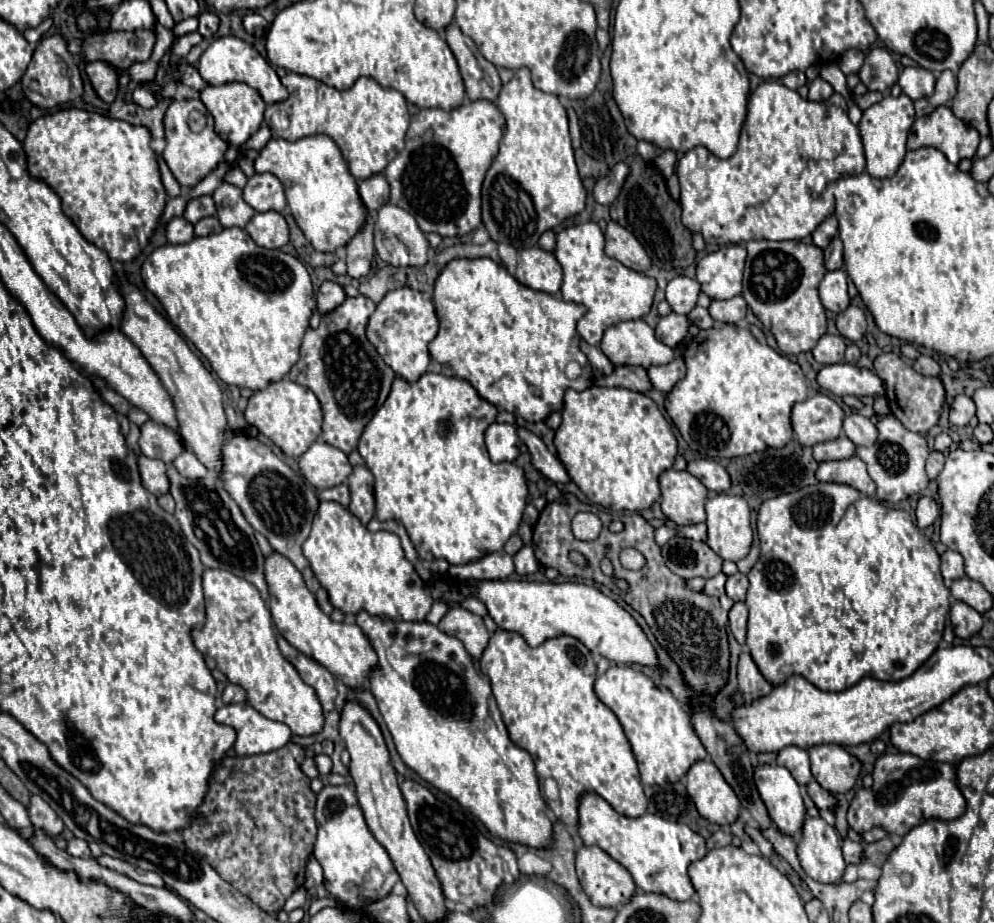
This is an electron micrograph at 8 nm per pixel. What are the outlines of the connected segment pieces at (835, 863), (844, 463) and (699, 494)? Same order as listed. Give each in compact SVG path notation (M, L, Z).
M821 816L807 818L803 836L797 844L797 856L807 876L819 882L841 882L845 862L841 856L841 840L833 826Z
M851 456L843 460L831 460L831 462L821 462L817 470L817 480L819 482L837 482L837 484L847 484L859 490L865 496L875 494L875 482L867 474L867 466L861 458Z
M673 468L659 476L661 486L661 510L677 526L705 522L705 498L707 488L689 472L677 472Z

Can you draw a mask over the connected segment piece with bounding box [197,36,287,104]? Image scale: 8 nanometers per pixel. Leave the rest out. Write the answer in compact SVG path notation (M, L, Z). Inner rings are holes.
M235 36L215 38L211 42L211 46L201 54L197 70L203 76L203 80L207 84L213 84L213 86L227 84L227 82L245 82L245 84L249 84L251 88L255 88L261 94L261 98L265 100L265 104L283 102L287 98L287 90L279 82L279 76L271 68L271 64L249 42L245 42L241 38L235 38Z

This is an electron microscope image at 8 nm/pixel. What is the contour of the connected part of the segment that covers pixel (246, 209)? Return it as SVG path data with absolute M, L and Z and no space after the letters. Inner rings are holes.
M223 182L213 192L213 200L217 206L217 218L223 228L231 228L231 226L243 228L255 214L255 210L243 200L243 190L233 184Z

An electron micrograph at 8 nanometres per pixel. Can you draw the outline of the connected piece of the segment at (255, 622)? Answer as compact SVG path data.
M205 570L203 574L203 592L205 592L205 604L207 604L207 620L203 624L201 630L193 632L193 642L197 646L197 650L205 656L213 656L217 662L217 668L227 676L229 682L239 684L245 694L247 694L247 702L261 712L263 716L283 722L291 728L291 732L295 736L313 736L319 734L323 730L325 724L325 716L323 716L323 708L317 702L317 694L311 686L307 686L301 676L297 674L297 670L281 656L277 642L275 642L275 634L273 634L273 622L271 622L271 612L267 608L267 604L261 600L259 590L249 584L247 580L235 576L233 572L227 570Z

